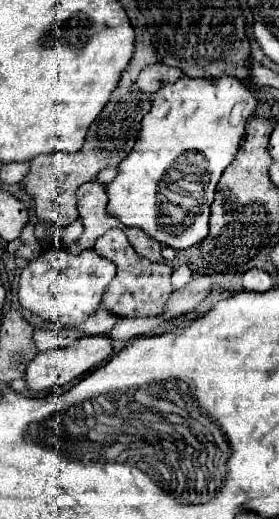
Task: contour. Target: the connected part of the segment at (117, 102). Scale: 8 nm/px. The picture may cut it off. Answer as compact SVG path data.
M115 88L109 104L101 110L101 116L89 126L83 148L77 154L41 154L29 162L29 172L21 180L19 188L33 202L33 212L39 222L51 222L55 226L69 226L77 216L77 188L87 180L93 180L109 164L119 164L131 152L137 138L141 118L151 110L147 94L133 88Z

